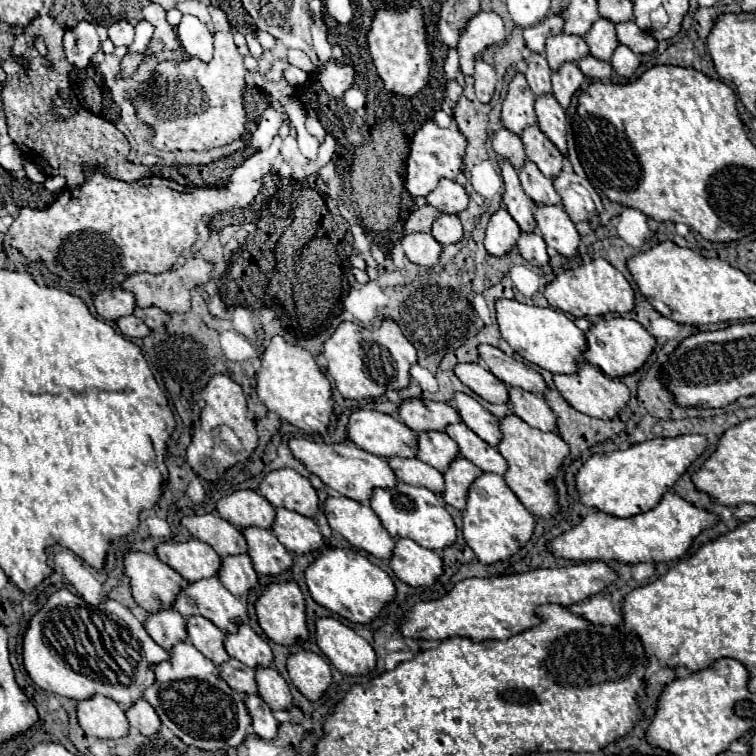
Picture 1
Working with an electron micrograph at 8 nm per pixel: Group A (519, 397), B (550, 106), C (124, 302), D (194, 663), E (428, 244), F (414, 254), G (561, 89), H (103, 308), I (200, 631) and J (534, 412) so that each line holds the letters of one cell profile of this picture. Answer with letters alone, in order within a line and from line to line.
A J
B
C H
D
E F
G
I

